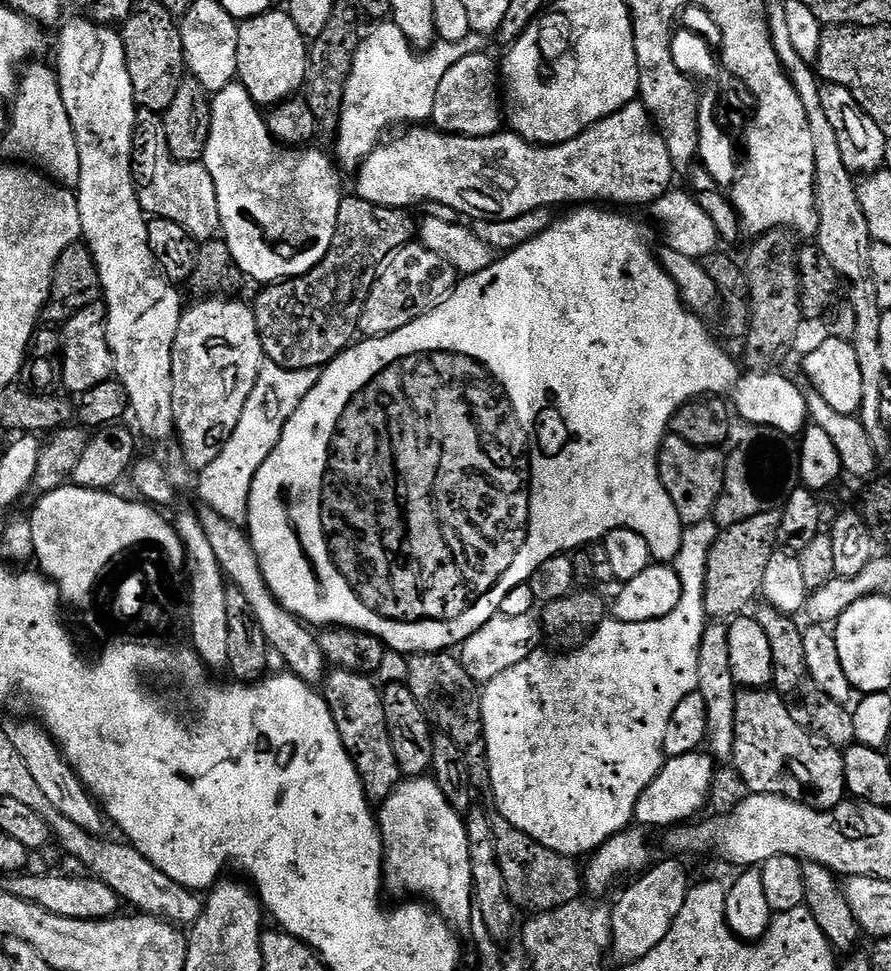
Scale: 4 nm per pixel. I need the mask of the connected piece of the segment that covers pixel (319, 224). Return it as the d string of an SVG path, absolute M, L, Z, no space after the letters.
M238 82L224 87L211 97L210 138L204 151L204 171L214 178L218 190L218 214L222 239L230 246L234 262L249 281L279 282L306 274L326 258L334 242L338 210L342 199L340 176L333 157L319 152L316 146L301 150L296 146L277 144L270 134L268 121L250 94Z

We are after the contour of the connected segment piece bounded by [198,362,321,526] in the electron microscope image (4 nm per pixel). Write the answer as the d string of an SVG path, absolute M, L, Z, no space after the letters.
M265 362L260 367L258 382L254 386L250 398L246 398L246 406L242 410L242 418L238 418L238 426L234 426L234 434L230 434L230 438L222 446L218 458L214 458L214 462L210 462L210 466L199 469L200 496L204 499L203 503L207 507L214 509L218 515L226 518L231 524L240 526L247 521L248 499L252 485L256 483L258 470L263 468L264 463L271 460L273 452L279 449L282 430L286 426L286 422L290 422L290 418L294 414L294 410L298 410L302 398L306 398L306 394L310 390L314 390L320 373L321 369L318 368L290 370L271 362Z

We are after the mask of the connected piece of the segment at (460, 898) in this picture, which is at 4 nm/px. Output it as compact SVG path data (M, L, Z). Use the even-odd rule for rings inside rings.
M431 775L414 776L411 778L401 779L398 787L396 787L378 808L378 823L380 825L380 837L384 843L384 883L383 887L388 888L394 895L400 896L396 898L404 898L409 892L409 897L419 898L421 901L427 902L435 911L439 912L449 924L457 929L467 929L474 919L474 897L472 894L472 867L470 866L470 842L466 834L466 826L464 825L465 817L461 813L454 810L454 806L450 806L450 802L446 798L446 794L442 794L442 790L437 786L435 779Z

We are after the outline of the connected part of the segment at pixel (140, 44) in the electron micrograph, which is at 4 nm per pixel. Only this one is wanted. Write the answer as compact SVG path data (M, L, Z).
M159 3L156 4L133 11L132 15L123 21L122 35L126 66L130 70L130 82L134 86L137 105L143 111L162 114L178 94L180 81L186 76L186 65L177 17Z

